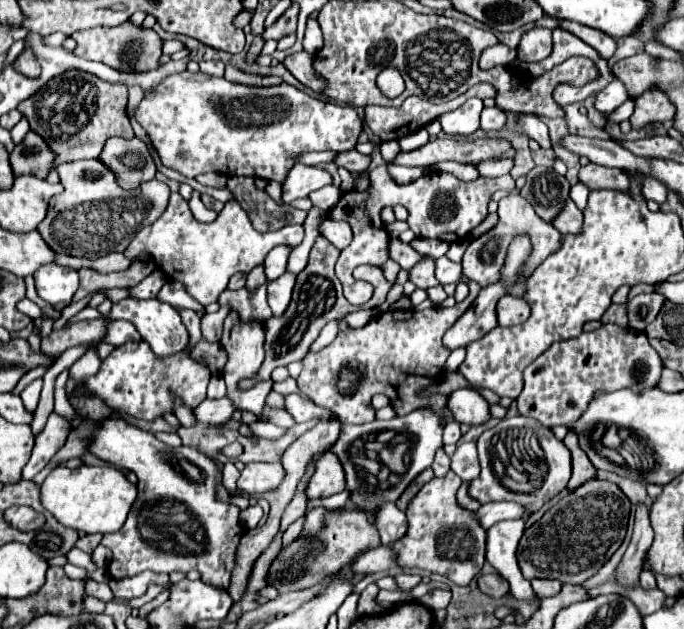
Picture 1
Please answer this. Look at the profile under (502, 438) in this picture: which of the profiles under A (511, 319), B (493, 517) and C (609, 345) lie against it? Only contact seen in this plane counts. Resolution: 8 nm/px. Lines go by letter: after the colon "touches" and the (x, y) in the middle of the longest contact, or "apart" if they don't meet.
A: apart
B: touches (509, 500)
C: touches (535, 419)

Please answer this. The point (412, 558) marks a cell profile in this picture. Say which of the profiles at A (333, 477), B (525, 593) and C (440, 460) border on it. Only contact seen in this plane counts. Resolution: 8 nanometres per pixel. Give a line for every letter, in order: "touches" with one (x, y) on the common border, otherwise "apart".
A: apart
B: touches (485, 545)
C: touches (441, 476)

